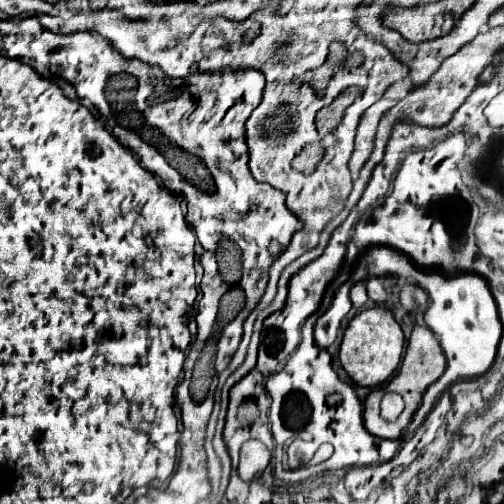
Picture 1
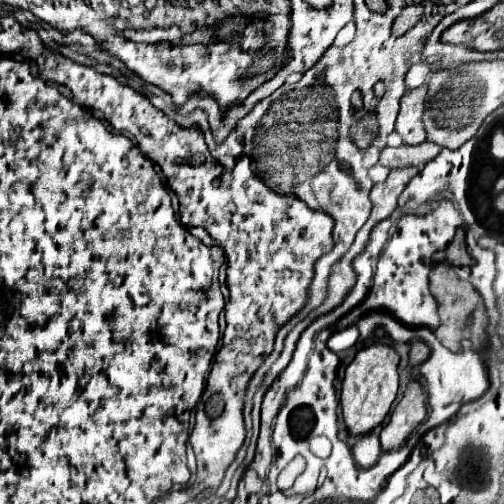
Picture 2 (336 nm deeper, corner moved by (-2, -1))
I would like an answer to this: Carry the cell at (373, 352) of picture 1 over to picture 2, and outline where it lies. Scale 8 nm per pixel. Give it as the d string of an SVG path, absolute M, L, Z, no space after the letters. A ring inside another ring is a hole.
M372 343L360 349L354 361L346 367L340 405L344 413L344 423L352 435L372 431L388 415L390 405L398 395L398 363L400 363L400 355L394 351L394 347L384 343Z

